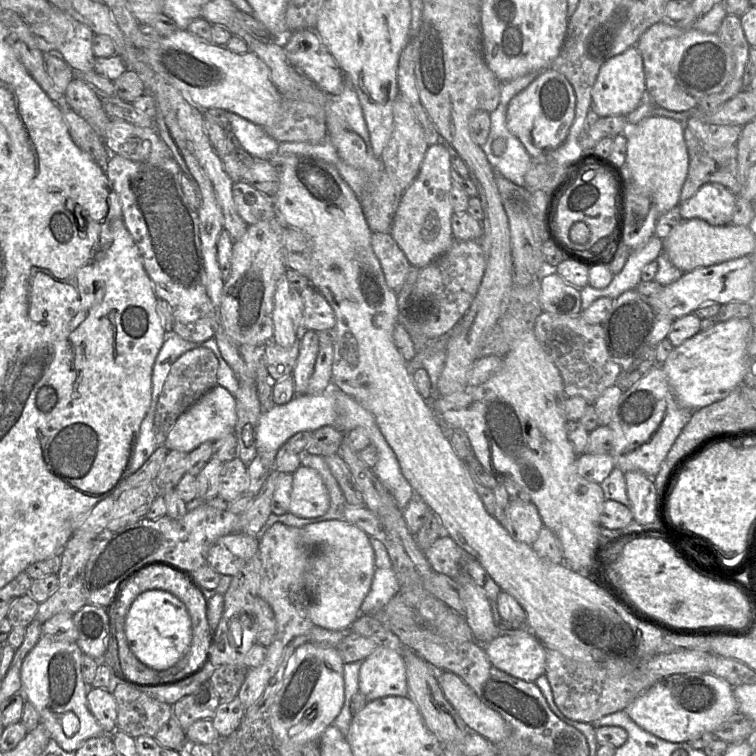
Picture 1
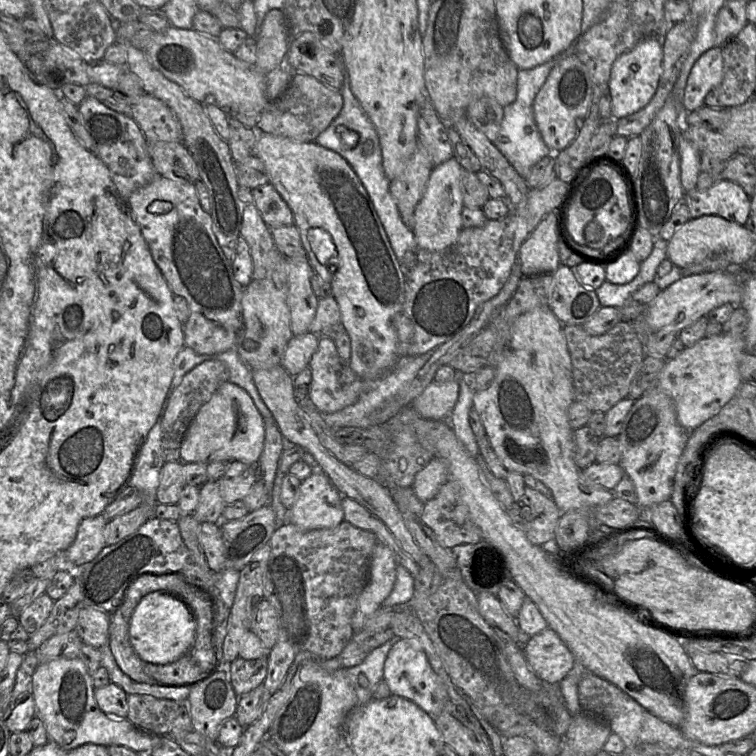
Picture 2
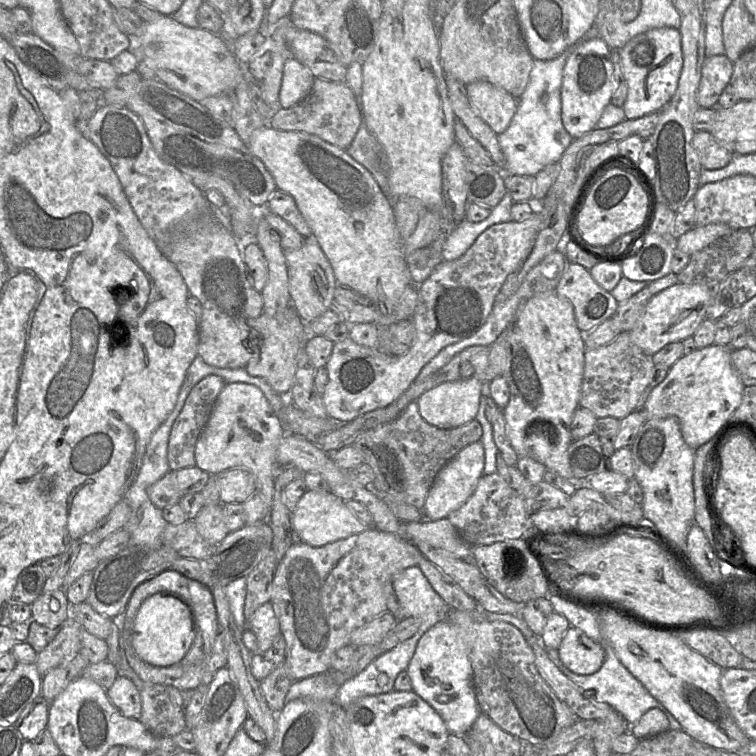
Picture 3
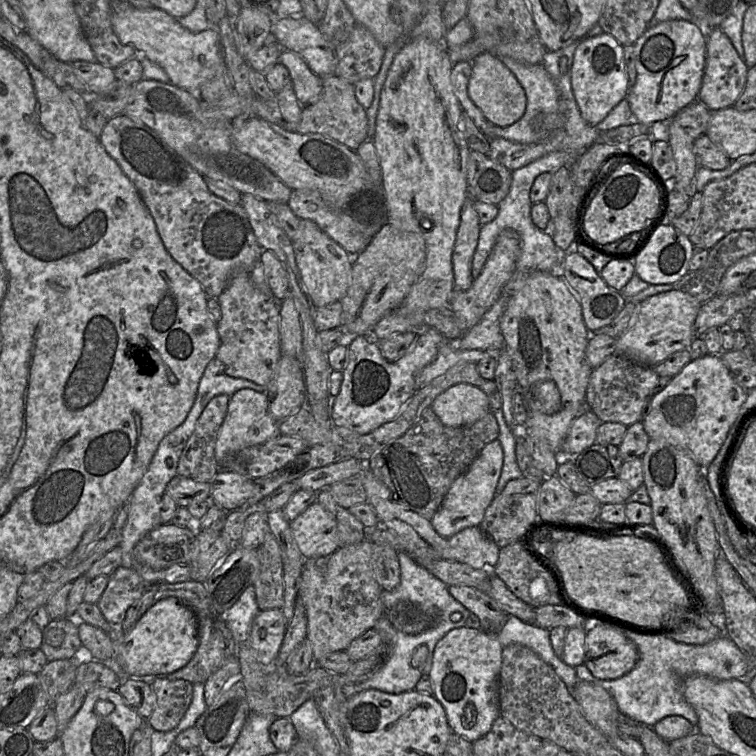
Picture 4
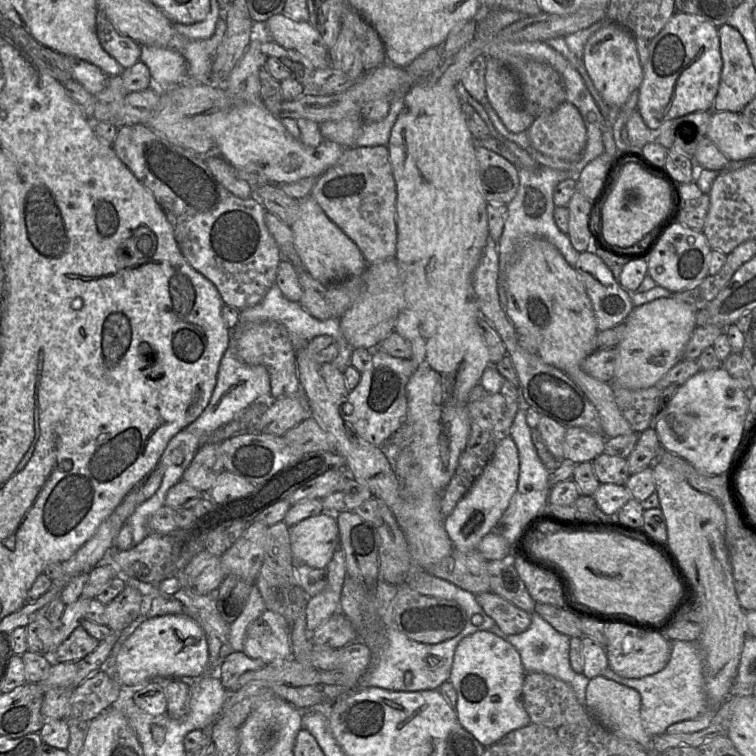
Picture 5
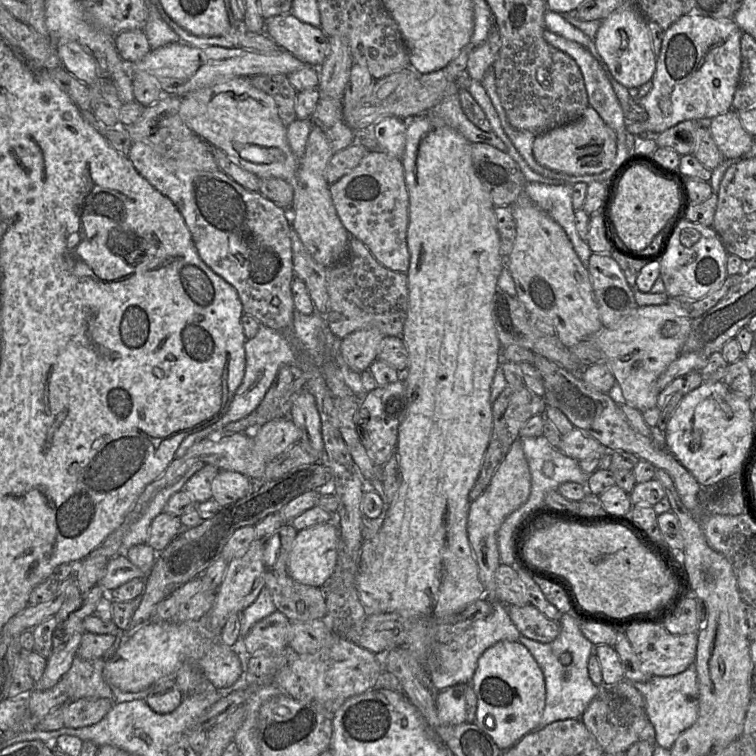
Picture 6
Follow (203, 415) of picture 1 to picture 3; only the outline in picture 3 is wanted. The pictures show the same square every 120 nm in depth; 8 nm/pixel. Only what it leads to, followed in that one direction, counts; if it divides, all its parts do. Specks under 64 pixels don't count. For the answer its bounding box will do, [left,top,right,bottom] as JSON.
[196,383,285,512]

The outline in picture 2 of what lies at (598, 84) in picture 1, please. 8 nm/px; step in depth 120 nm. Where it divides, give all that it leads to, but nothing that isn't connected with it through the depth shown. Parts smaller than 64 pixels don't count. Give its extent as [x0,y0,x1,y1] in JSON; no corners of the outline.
[608,38,663,120]

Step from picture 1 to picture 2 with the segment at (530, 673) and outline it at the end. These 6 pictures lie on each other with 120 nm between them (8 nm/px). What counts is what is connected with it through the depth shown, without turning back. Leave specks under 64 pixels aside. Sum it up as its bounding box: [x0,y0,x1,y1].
[521,628,577,684]

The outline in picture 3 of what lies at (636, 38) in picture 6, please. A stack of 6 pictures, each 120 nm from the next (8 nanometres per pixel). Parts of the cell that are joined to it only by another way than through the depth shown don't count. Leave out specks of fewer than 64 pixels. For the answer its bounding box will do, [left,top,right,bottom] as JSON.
[561,37,622,140]

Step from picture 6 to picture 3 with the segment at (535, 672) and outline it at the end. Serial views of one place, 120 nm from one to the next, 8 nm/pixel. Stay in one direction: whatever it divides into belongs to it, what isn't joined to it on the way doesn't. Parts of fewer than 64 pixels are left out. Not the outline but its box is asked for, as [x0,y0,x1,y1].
[405,622,482,736]

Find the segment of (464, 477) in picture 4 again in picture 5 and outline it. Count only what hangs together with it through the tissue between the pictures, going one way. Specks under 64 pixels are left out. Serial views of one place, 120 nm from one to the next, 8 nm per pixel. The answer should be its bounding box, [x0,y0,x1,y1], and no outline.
[444,436,519,552]

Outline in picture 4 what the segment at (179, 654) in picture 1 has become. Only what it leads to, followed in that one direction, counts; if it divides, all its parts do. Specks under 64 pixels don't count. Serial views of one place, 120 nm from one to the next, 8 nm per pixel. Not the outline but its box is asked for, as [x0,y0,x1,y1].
[117,597,199,676]

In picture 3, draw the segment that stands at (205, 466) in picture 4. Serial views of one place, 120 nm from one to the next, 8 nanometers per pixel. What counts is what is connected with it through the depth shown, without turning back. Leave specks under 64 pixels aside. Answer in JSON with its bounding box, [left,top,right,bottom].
[168,375,225,471]

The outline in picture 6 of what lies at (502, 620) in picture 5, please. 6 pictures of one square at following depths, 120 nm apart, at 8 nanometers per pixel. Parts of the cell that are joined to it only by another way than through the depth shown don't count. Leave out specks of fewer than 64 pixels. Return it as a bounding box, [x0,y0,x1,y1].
[504,604,560,643]

